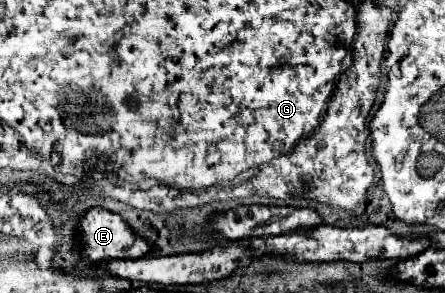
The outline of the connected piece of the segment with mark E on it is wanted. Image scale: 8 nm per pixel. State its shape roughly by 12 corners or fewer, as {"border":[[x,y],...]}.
{"border":[[111,211],[81,219],[91,261],[139,259],[151,245]]}

